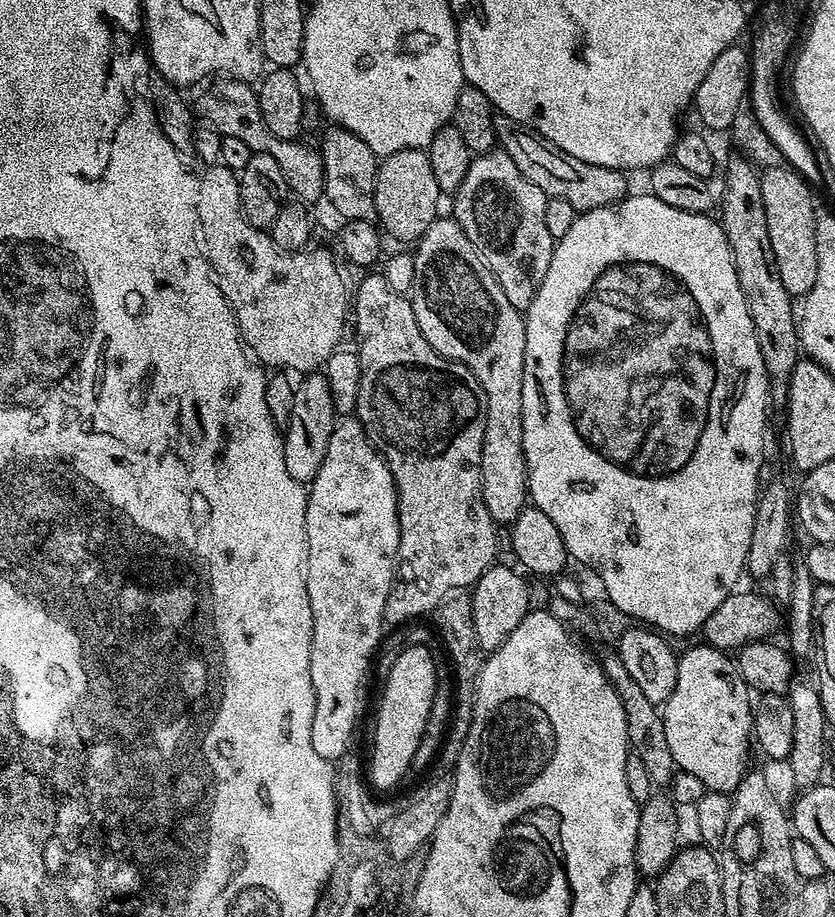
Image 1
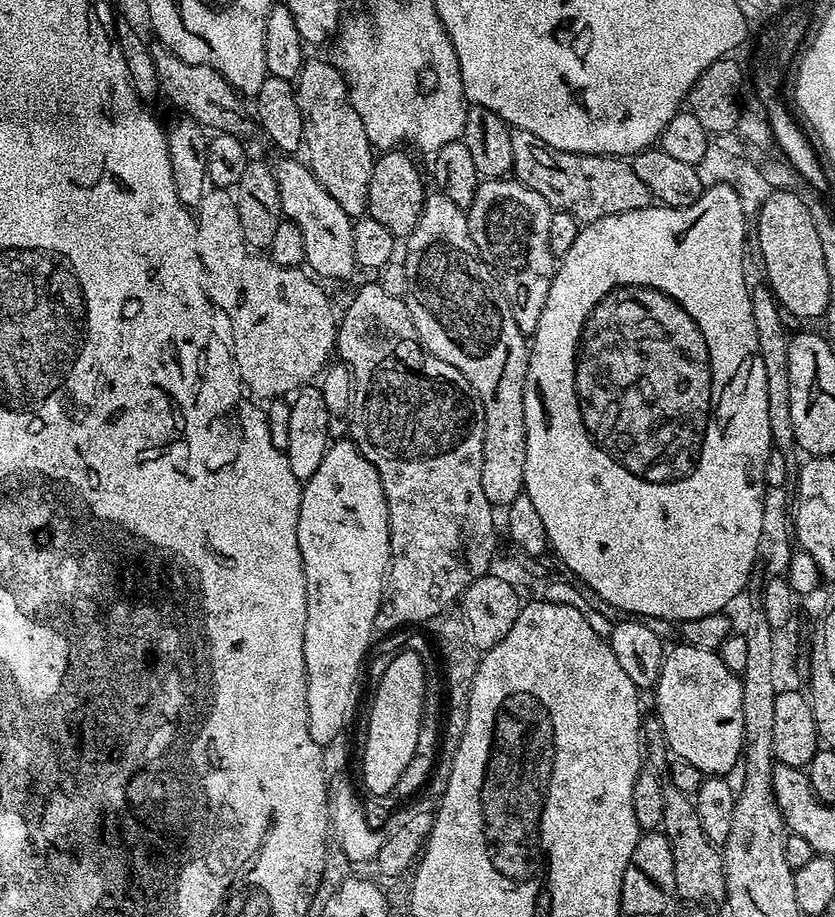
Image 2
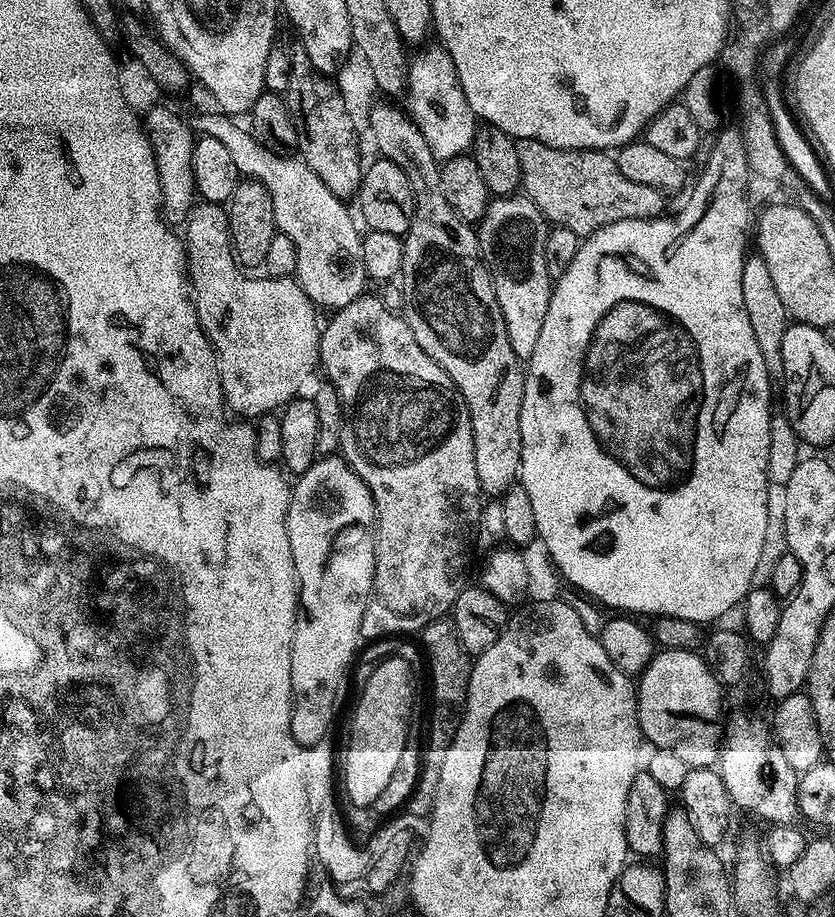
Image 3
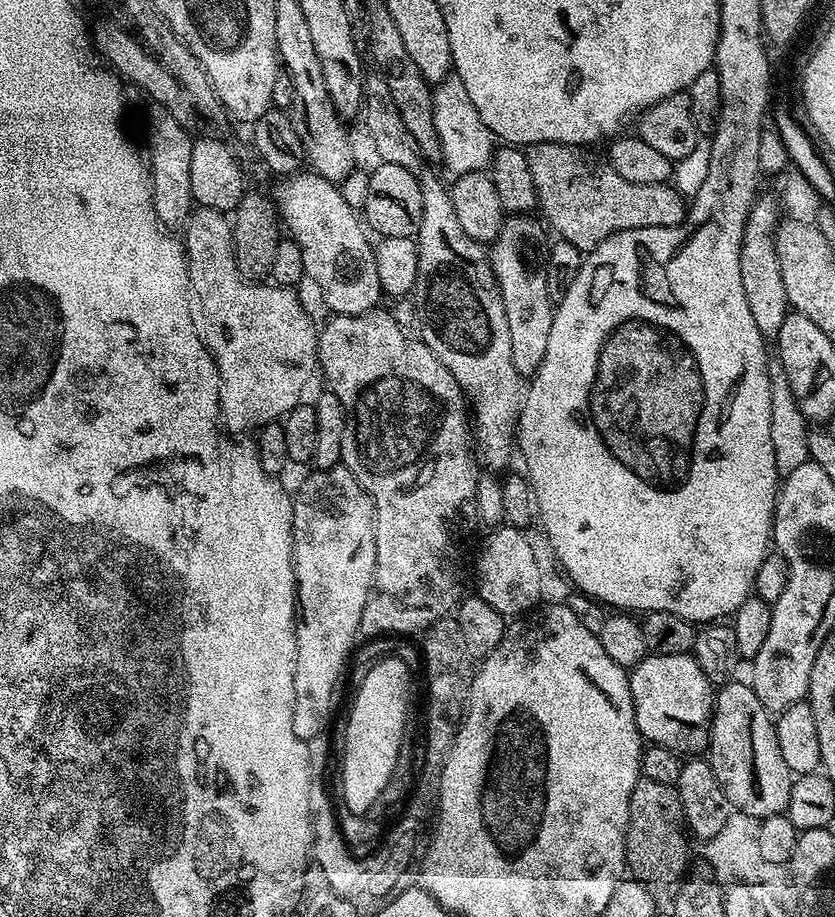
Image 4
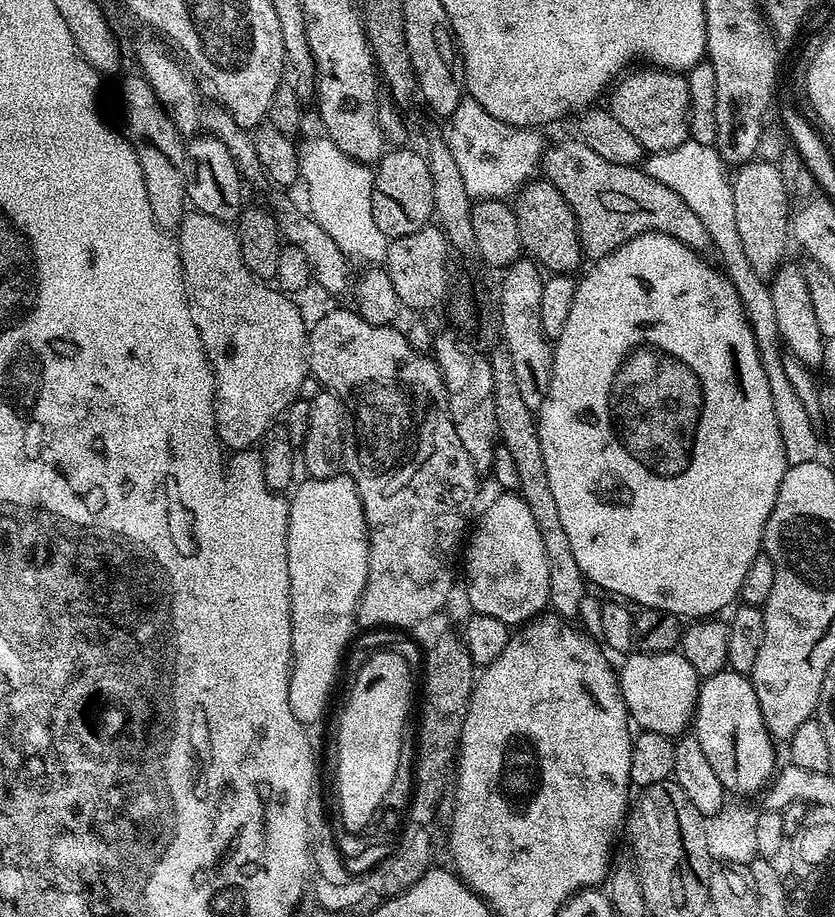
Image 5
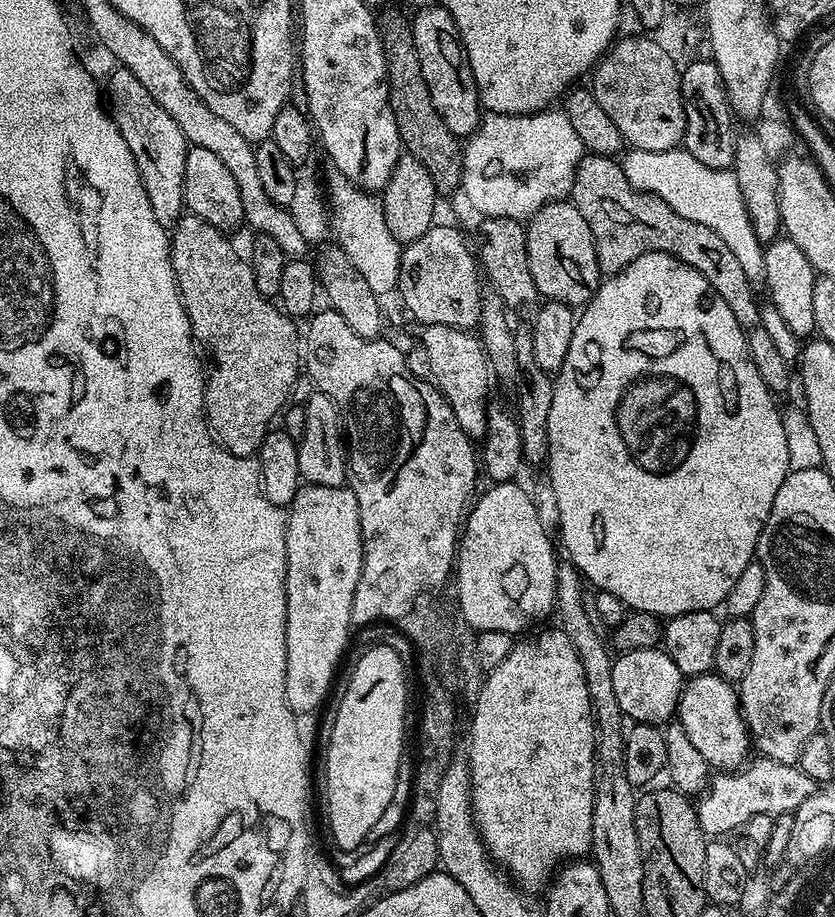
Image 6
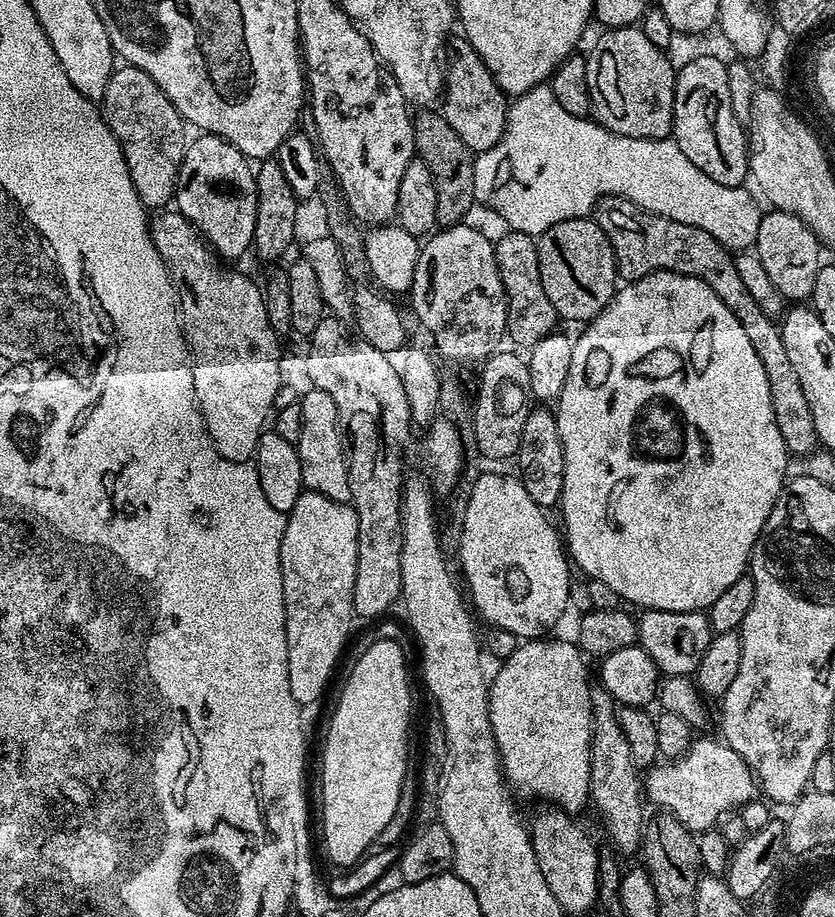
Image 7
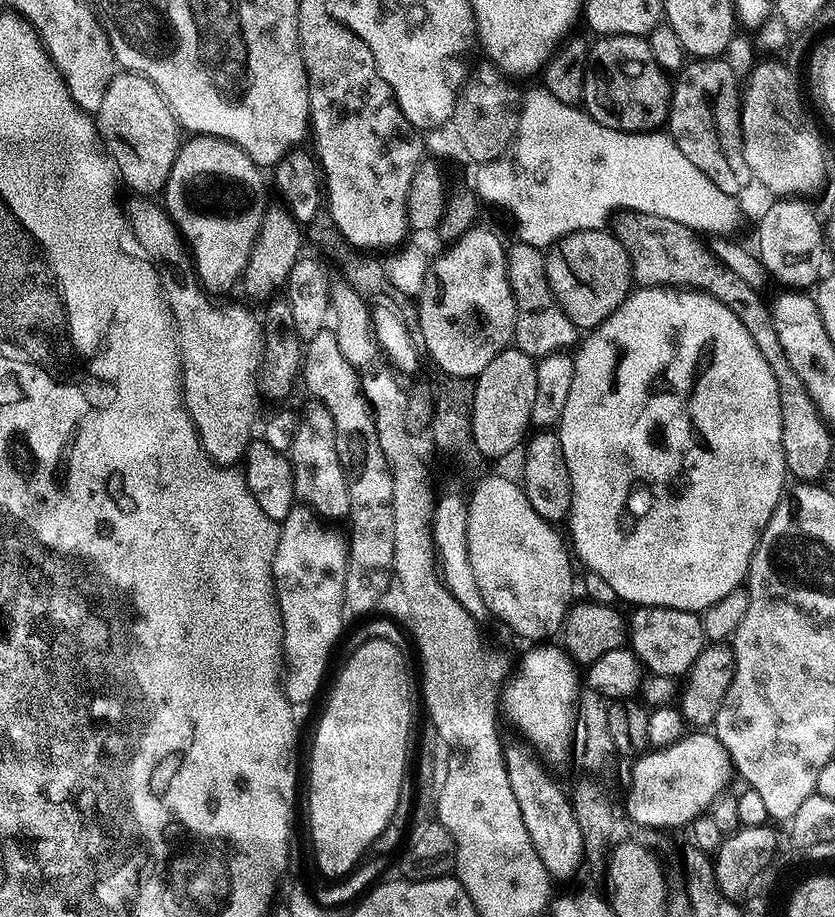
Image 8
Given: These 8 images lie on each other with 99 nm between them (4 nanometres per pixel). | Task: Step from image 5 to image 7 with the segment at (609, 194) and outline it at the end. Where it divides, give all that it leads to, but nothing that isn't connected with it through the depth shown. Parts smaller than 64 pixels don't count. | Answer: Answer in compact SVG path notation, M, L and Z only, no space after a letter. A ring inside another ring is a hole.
M623 196L604 197L594 209L594 219L598 226L602 226L606 238L610 238L610 246L616 255L616 271L621 281L641 280L652 272L677 272L706 282L706 286L710 286L710 290L714 290L714 294L718 294L718 298L726 302L734 318L742 322L742 330L746 330L750 337L754 354L762 358L762 370L766 370L766 382L770 382L774 422L778 422L778 434L782 434L782 442L796 458L817 451L814 414L810 414L810 402L806 402L806 394L802 394L798 374L794 366L790 366L786 346L782 346L782 334L777 321L762 314L762 309L755 304L753 296L746 291L746 285L736 269L733 253L710 234L706 234L706 230L637 208Z

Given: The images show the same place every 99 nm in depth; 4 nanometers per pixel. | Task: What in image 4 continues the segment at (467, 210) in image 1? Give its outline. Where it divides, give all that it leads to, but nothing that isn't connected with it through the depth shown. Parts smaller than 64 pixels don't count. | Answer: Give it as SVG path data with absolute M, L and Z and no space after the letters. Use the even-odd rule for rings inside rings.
M528 214L509 215L498 238L490 245L492 272L502 294L506 326L510 326L510 358L514 358L514 370L526 378L535 376L538 366L542 366L542 358L546 358L546 341L550 338L554 311L554 301L547 293L546 256L542 250L540 253L544 232L532 218Z

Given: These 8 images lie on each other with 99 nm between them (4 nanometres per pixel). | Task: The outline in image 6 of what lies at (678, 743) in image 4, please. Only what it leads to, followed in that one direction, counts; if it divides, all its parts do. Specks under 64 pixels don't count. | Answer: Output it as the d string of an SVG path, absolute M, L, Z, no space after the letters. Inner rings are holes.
M660 646L621 651L619 655L612 661L612 677L614 695L618 697L618 706L625 717L637 724L657 726L671 721L677 715L680 694L686 683L686 678L678 670L678 666L674 666L674 662Z

